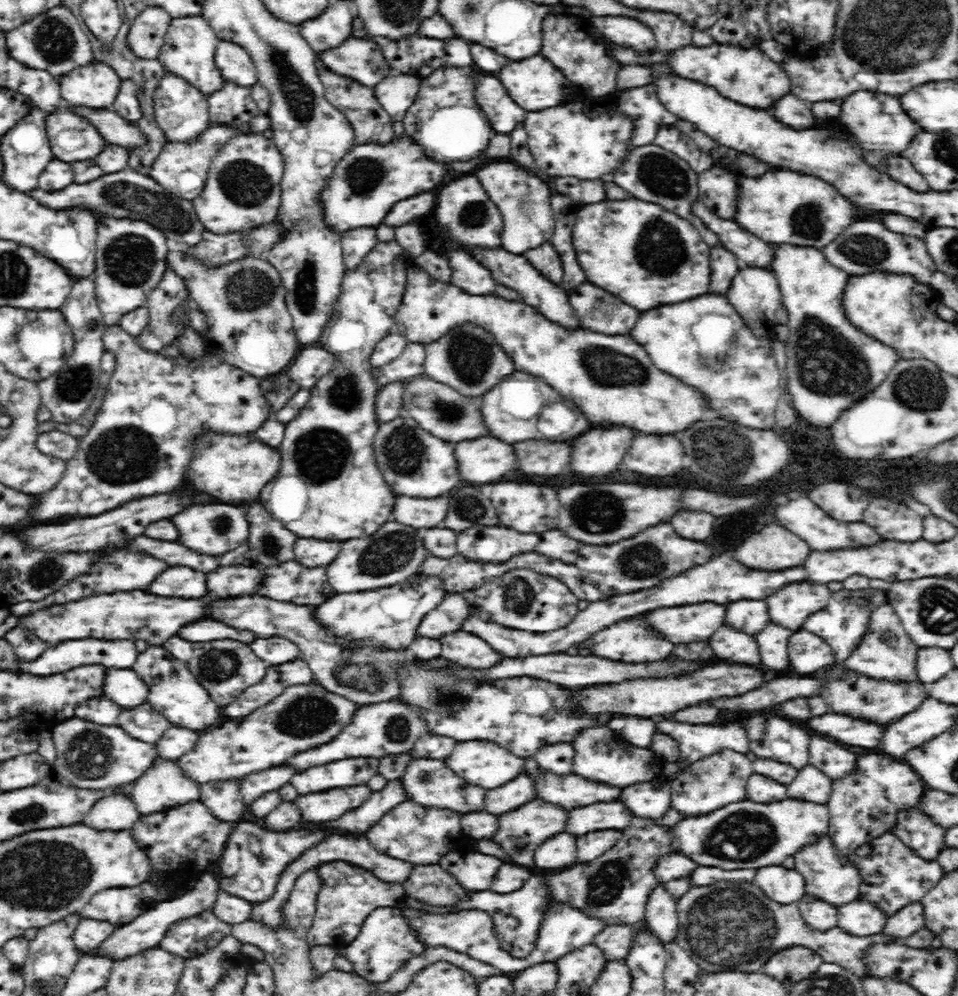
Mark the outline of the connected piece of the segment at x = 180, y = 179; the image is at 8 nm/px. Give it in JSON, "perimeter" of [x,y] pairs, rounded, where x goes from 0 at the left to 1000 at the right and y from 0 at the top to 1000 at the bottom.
{"perimeter":[[[272,113],[262,118],[259,122],[252,124],[248,130],[236,126],[221,126],[206,139],[206,142],[198,142],[198,145],[193,143],[173,144],[169,153],[163,157],[163,161],[160,161],[159,165],[157,165],[157,171],[154,171],[153,175],[161,182],[165,182],[177,195],[189,200],[201,201],[211,194],[219,163],[225,157],[227,152],[232,147],[235,147],[236,143],[240,142],[240,139],[244,138],[244,135],[248,133],[272,135],[276,131],[282,129],[283,122],[278,113]]]}

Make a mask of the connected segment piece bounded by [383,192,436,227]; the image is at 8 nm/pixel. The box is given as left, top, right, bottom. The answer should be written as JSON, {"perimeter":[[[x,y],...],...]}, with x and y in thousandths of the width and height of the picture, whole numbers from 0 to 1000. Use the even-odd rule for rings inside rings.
{"perimeter":[[[451,193],[434,195],[428,199],[412,203],[400,223],[407,227],[420,227],[424,223],[433,222],[435,218],[451,214],[455,205],[455,197]]]}

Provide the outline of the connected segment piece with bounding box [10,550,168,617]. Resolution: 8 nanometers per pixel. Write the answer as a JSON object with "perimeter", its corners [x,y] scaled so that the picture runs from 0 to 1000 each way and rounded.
{"perimeter":[[[121,552],[117,558],[109,560],[104,566],[98,566],[94,568],[93,575],[88,578],[82,578],[75,581],[72,585],[65,587],[56,596],[52,596],[48,600],[40,602],[27,602],[25,604],[19,604],[10,609],[13,617],[18,619],[27,618],[31,614],[38,614],[42,610],[50,610],[54,606],[67,606],[67,604],[75,604],[75,602],[86,602],[86,600],[92,600],[94,596],[115,596],[115,594],[136,594],[136,592],[152,592],[159,582],[169,576],[173,572],[173,564],[165,562],[165,560],[159,560],[159,558],[152,558],[152,556],[140,556],[140,554],[134,554],[134,552]]]}

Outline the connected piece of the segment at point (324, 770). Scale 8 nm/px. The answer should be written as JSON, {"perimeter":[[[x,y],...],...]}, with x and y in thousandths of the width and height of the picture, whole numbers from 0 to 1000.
{"perimeter":[[[361,761],[357,765],[344,765],[340,769],[328,769],[319,775],[313,775],[303,783],[303,787],[311,793],[311,797],[374,789],[382,787],[395,775],[395,771],[392,761]]]}

